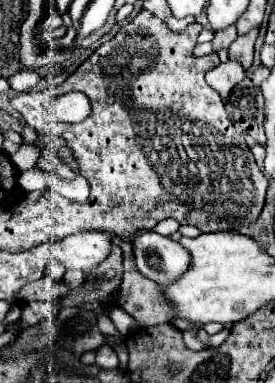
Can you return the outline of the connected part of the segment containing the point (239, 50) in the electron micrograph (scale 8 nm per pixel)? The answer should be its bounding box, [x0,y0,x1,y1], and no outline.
[229,29,257,69]

